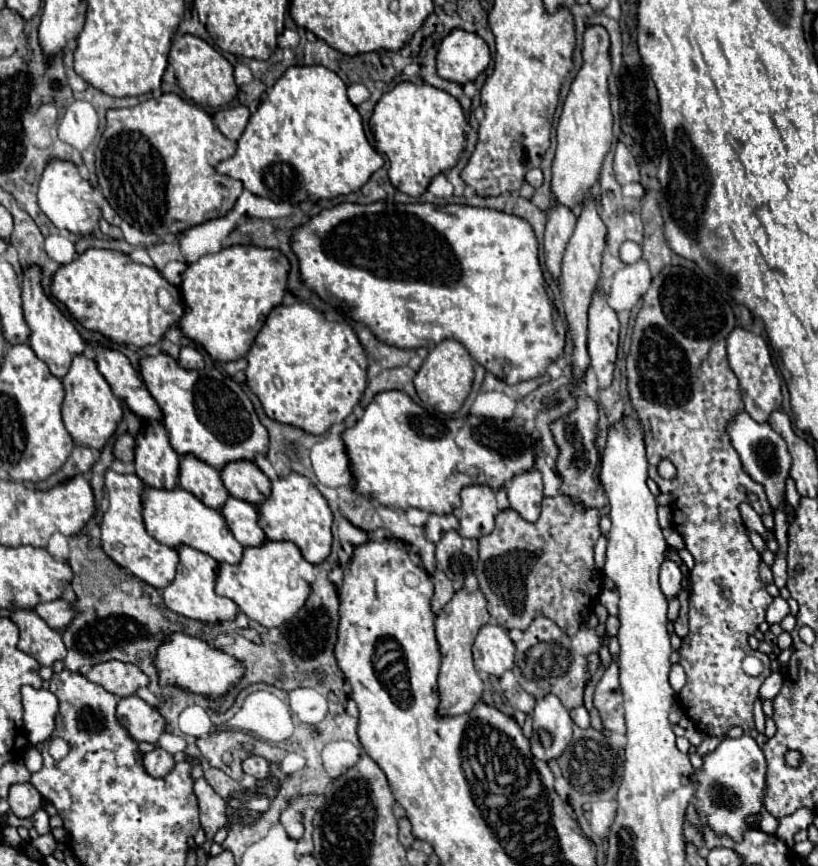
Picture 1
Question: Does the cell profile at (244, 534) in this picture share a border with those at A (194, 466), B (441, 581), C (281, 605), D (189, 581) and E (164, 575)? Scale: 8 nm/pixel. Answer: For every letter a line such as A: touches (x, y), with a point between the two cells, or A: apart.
A: touches (224, 501)
B: apart
C: touches (255, 546)
D: apart
E: apart

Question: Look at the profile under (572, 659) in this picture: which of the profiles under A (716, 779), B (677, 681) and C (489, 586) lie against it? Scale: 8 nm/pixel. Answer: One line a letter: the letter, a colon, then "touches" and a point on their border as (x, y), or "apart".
A: apart
B: apart
C: touches (550, 620)

